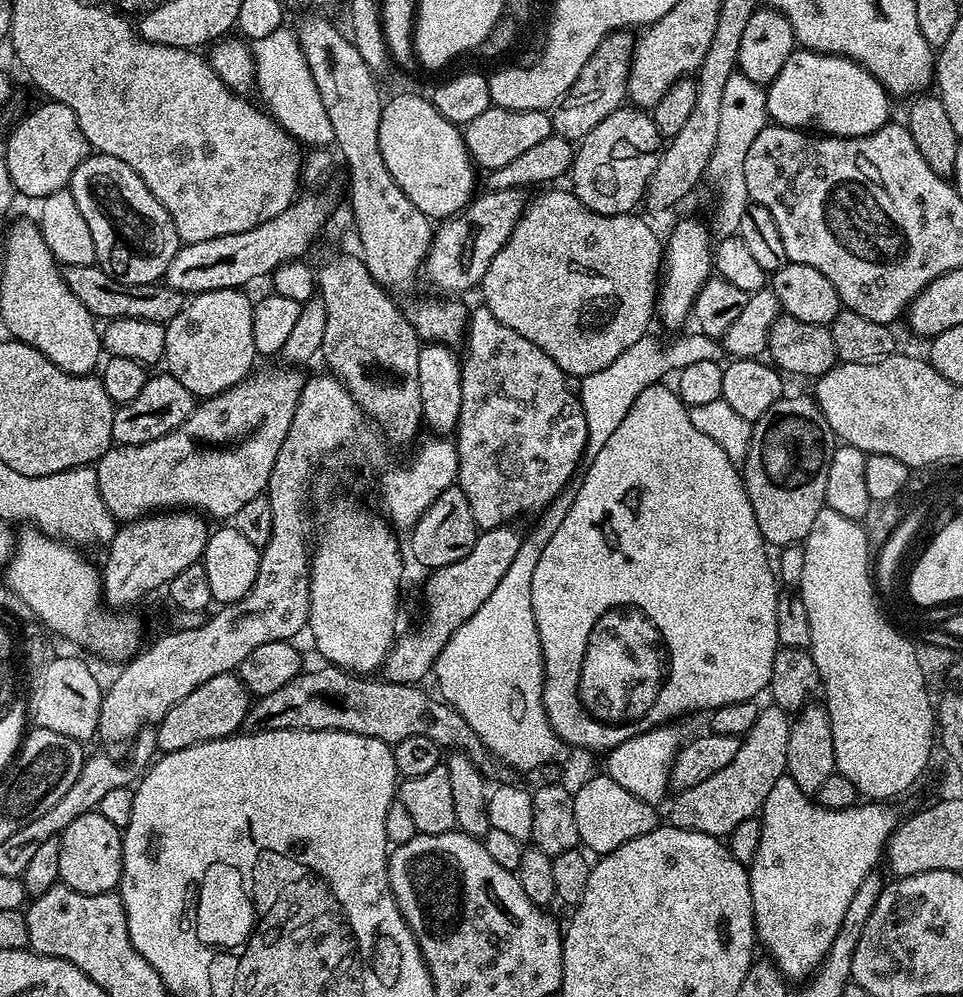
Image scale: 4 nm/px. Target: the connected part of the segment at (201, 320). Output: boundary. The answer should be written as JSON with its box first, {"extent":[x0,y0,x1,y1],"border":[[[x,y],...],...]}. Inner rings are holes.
{"extent":[164,288,258,398],"border":[[[237,288],[195,293],[164,330],[167,375],[178,378],[197,398],[217,396],[253,371],[258,360],[254,346],[253,299]]]}

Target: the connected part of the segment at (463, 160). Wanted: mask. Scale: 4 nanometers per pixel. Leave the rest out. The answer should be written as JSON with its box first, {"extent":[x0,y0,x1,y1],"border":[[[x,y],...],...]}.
{"extent":[378,92,474,218],"border":[[[404,92],[384,104],[378,126],[378,142],[386,170],[398,186],[429,218],[447,218],[464,211],[473,199],[474,165],[464,145],[461,129],[451,124],[433,106],[427,95]]]}

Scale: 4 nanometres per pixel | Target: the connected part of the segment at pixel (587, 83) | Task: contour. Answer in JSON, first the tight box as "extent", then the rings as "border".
{"extent":[551,30,638,142],"border":[[[621,30],[602,38],[598,50],[594,50],[594,54],[590,54],[590,60],[586,62],[586,66],[582,66],[582,74],[578,74],[578,78],[574,78],[574,86],[570,86],[570,90],[561,98],[559,104],[551,109],[552,131],[555,135],[579,142],[584,139],[586,134],[590,134],[590,130],[594,130],[594,126],[598,126],[598,122],[602,122],[602,118],[606,118],[614,109],[625,103],[628,95],[628,75],[632,69],[632,55],[636,53],[638,41],[635,35],[631,36],[632,34],[631,31]]]}

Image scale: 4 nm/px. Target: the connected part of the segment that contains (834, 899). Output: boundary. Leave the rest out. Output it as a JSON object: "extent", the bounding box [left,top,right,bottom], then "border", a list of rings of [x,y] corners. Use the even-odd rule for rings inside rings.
{"extent":[748,774,898,981],"border":[[[787,774],[780,776],[770,794],[766,794],[766,802],[758,813],[760,841],[748,868],[748,881],[756,939],[769,952],[767,955],[781,977],[803,981],[826,958],[842,918],[846,918],[846,910],[858,886],[862,886],[862,878],[874,871],[879,860],[881,863],[888,839],[897,826],[898,815],[888,807],[892,806],[884,802],[860,802],[850,808],[830,810],[817,804],[809,793],[798,790],[794,778]]]}

